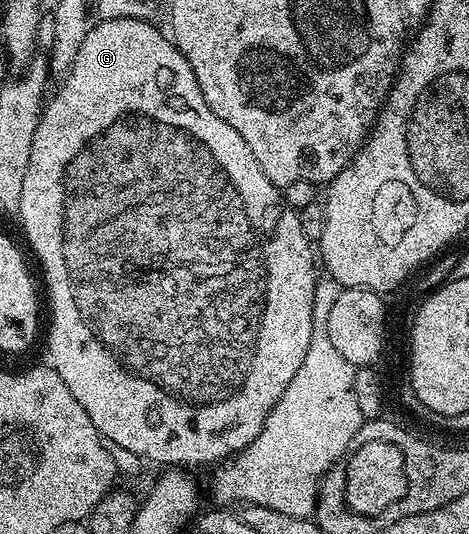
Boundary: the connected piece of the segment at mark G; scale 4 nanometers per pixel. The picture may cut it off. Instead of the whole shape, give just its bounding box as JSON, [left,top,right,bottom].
[17,19,317,469]

